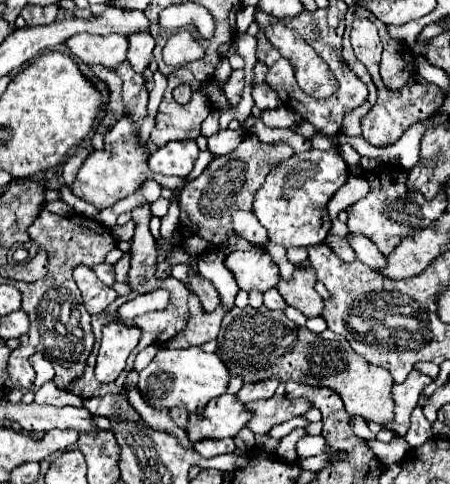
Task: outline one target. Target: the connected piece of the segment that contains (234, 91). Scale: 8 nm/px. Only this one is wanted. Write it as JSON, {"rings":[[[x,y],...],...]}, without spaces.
{"rings":[[[232,71],[230,81],[222,87],[222,91],[224,91],[224,95],[226,95],[230,105],[238,105],[240,103],[242,89],[244,89],[244,73],[242,71]]]}

